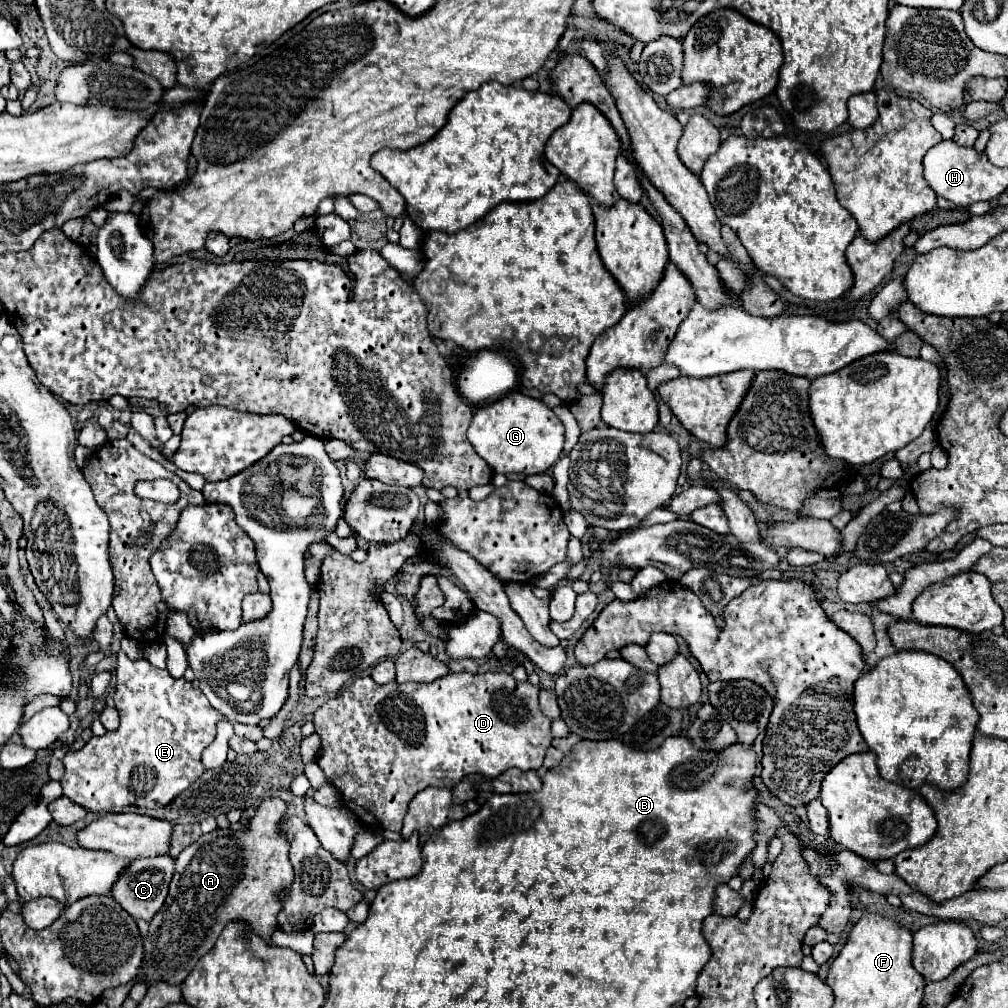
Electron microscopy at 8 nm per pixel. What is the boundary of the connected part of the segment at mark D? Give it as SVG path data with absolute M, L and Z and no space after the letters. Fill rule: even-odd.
M449 672L431 684L389 682L377 686L369 676L355 680L337 698L327 700L315 714L315 732L321 738L321 752L315 760L341 796L341 802L365 826L399 832L409 802L427 786L453 788L463 776L479 772L497 778L509 768L539 770L553 740L551 720L539 708L539 690L529 682L517 682L507 672Z

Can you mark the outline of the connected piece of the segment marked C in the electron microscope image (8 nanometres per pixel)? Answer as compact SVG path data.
M155 856L155 858L141 858L135 860L129 870L117 880L117 886L113 886L111 896L121 904L125 912L129 912L133 918L149 920L153 914L157 914L159 906L165 902L165 894L169 890L169 882L173 878L173 858L171 856Z

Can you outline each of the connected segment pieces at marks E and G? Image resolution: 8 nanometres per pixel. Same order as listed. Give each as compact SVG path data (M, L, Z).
M117 652L115 668L115 708L119 712L121 726L101 738L91 738L81 750L65 754L65 774L61 778L63 794L75 804L93 812L111 812L133 804L151 808L167 806L205 772L201 754L215 740L217 722L223 718L223 714L213 710L205 694L199 688L193 688L191 682L185 678L175 680L167 670L159 670L143 658L129 660L125 652Z
M511 392L493 404L477 408L467 430L467 440L495 472L541 474L561 458L565 440L563 432L561 420L541 400Z

